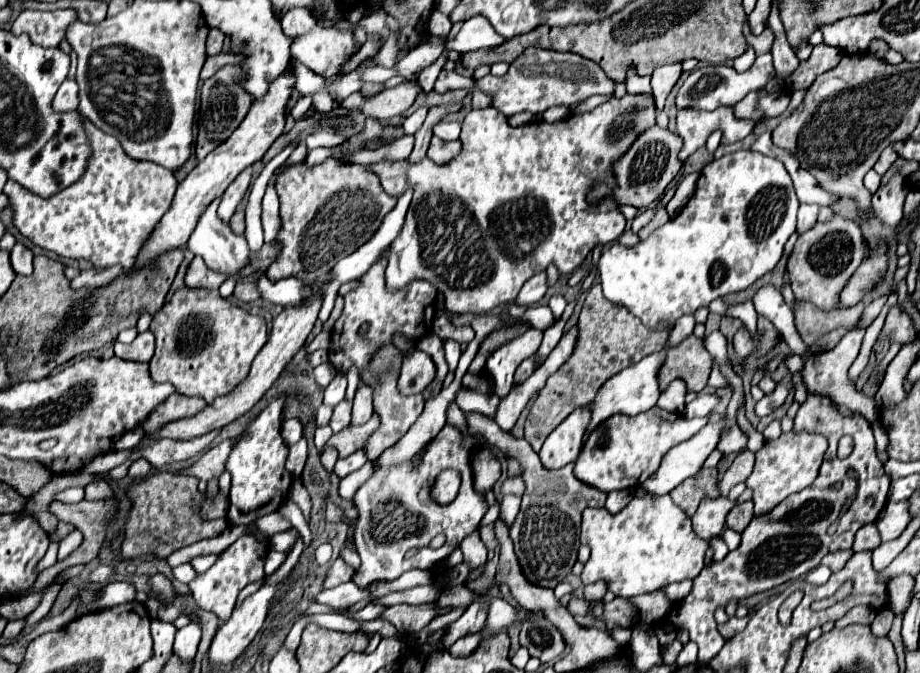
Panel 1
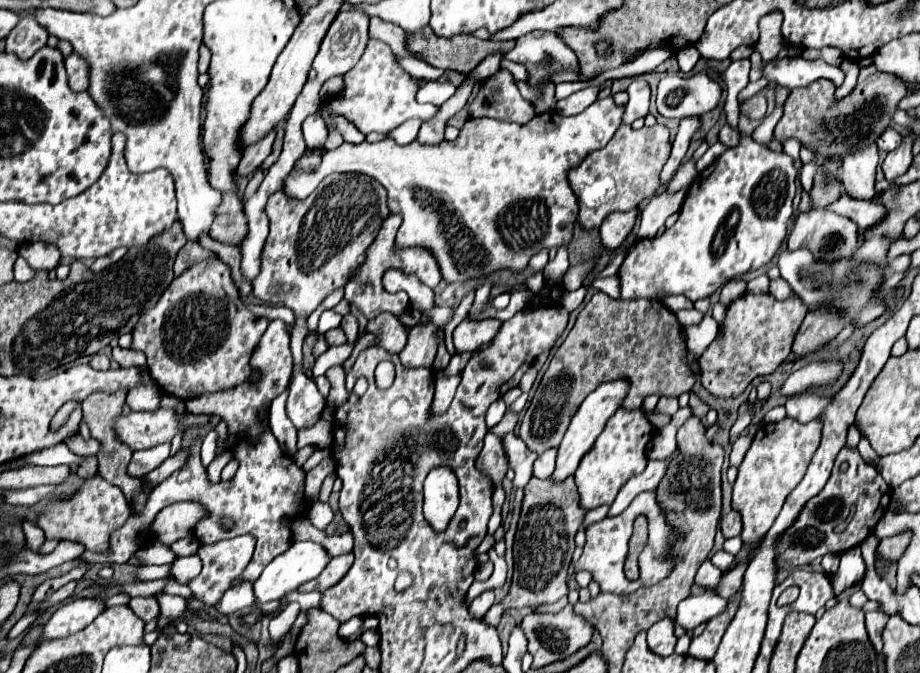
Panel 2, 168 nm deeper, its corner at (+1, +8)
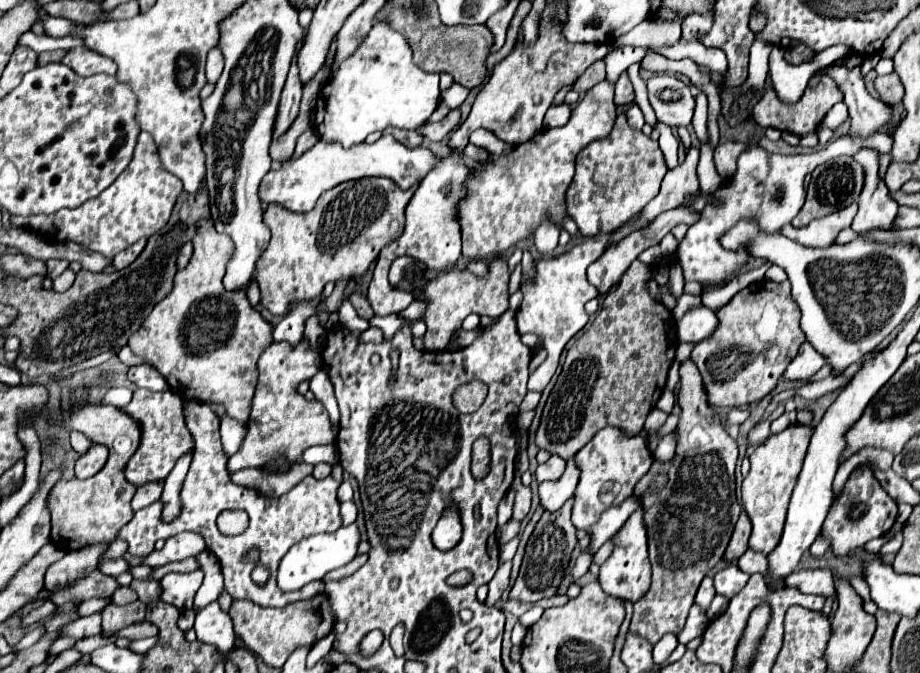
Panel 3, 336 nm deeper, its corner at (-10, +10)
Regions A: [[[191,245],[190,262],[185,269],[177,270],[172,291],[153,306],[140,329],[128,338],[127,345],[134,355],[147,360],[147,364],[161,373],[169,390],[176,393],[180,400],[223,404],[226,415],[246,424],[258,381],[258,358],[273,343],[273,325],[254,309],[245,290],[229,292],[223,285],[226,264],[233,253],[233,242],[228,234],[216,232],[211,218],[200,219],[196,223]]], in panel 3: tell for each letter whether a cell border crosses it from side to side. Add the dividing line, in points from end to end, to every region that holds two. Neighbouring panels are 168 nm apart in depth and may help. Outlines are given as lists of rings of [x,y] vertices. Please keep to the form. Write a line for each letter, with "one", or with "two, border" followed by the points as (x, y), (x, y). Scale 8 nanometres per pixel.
A: one

